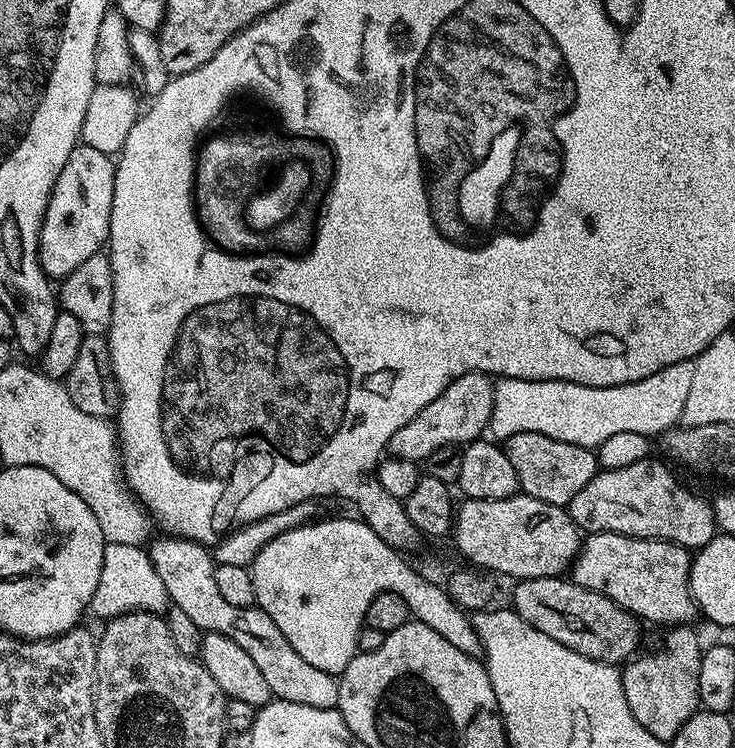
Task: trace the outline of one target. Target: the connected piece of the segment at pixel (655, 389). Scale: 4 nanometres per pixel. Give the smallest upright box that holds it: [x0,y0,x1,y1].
[488,360,695,450]

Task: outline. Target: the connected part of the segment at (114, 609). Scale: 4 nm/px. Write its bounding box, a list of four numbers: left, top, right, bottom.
[90,543,169,622]

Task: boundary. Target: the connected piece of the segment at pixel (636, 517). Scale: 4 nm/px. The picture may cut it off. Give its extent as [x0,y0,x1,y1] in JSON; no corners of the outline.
[566,459,718,550]

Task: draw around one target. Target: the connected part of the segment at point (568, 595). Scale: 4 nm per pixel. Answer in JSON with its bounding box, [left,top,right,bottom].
[511,575,641,666]

